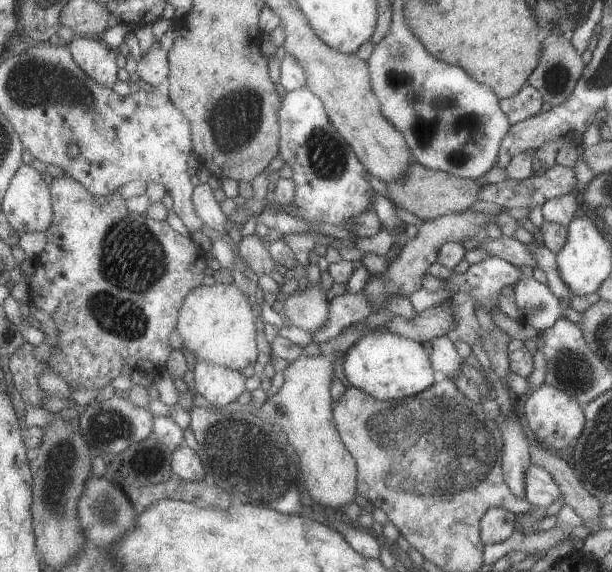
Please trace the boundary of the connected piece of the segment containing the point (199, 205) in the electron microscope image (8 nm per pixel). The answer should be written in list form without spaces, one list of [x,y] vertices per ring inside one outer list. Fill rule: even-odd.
[[[201,183],[194,187],[192,192],[192,204],[196,214],[203,218],[205,224],[220,233],[228,233],[226,230],[226,214],[220,208],[220,202],[214,196],[214,190],[207,183]]]

